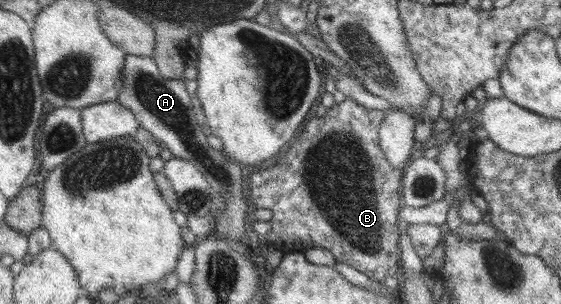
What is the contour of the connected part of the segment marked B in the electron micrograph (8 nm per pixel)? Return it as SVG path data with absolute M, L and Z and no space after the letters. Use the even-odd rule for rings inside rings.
M346 97L339 104L333 103L325 115L314 117L304 126L301 135L288 146L287 152L273 166L256 169L244 180L245 198L253 208L271 209L271 231L267 240L287 253L305 251L315 247L327 249L337 262L355 268L371 278L382 282L384 276L399 278L400 263L398 238L403 226L397 218L401 206L400 178L402 171L387 164L377 144L377 125L383 111L367 109Z

